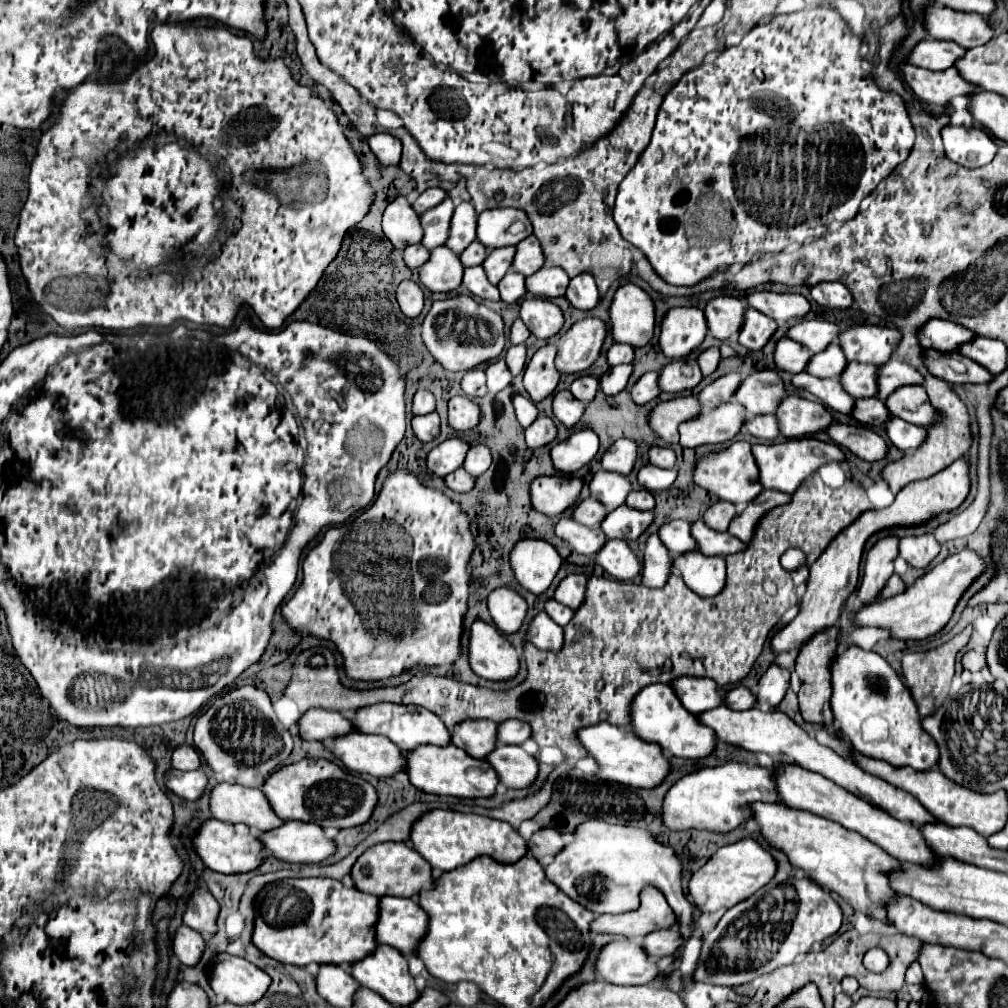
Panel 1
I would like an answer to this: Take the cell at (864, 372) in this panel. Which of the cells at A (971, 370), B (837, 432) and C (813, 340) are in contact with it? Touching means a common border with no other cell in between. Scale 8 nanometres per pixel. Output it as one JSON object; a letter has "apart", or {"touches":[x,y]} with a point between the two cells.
{"A":"apart","B":"apart","C":"apart"}

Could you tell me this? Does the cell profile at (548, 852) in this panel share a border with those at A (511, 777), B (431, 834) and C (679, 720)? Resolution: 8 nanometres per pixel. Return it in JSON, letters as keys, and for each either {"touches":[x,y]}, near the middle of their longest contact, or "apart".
{"A":"apart","B":{"touches":[527,850]},"C":"apart"}

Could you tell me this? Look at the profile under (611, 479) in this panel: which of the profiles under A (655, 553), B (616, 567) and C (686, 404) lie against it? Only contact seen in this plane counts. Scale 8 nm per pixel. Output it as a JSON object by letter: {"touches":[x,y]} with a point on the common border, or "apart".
{"A":"apart","B":"apart","C":"apart"}

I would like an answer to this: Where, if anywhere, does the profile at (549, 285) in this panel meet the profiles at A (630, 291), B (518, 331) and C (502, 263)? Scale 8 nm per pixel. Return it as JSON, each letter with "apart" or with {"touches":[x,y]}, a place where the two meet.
{"A":"apart","B":"apart","C":"apart"}

